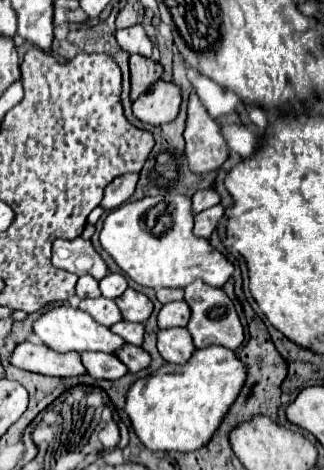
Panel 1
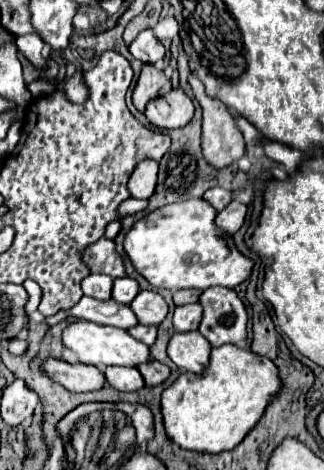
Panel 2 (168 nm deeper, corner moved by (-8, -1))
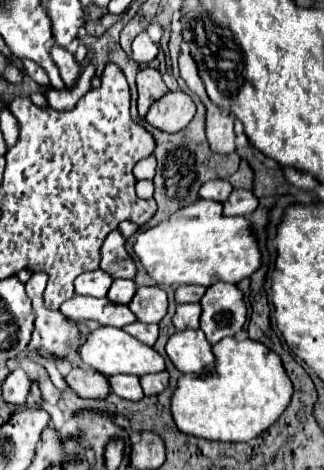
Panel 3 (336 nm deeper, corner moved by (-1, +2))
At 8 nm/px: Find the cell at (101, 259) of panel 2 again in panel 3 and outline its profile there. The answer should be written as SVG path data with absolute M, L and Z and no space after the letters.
M121 231L107 235L101 247L101 269L107 271L113 279L135 279L137 267L133 257L125 249L125 237Z

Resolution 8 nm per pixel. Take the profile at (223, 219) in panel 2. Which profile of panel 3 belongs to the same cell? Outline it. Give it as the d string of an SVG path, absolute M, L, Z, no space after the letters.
M233 189L229 199L223 203L223 211L229 217L241 215L241 217L249 217L259 205L259 199L253 195L253 191L249 189Z

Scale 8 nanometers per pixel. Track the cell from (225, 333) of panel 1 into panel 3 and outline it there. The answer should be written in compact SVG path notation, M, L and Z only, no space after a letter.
M215 283L201 299L201 331L211 345L223 337L237 335L247 321L247 305L243 291L231 283Z

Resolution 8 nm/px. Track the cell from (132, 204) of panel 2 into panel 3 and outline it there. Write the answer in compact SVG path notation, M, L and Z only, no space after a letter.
M141 180L136 183L136 193L141 199L150 199L154 194L154 184L151 180Z

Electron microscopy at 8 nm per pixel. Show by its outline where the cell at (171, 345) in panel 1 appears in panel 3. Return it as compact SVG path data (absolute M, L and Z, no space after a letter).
M201 329L175 333L167 341L167 355L181 373L211 373L215 367L215 355Z

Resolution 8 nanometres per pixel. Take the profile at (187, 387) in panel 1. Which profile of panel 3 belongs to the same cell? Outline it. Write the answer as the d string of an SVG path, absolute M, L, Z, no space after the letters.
M225 337L213 345L217 367L209 375L183 375L171 411L179 431L209 441L251 441L267 431L289 407L293 385L275 351L253 339Z

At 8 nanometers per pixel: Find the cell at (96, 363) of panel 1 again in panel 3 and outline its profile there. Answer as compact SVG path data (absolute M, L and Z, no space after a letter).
M113 375L109 377L111 389L121 397L129 401L139 401L143 397L143 389L139 385L139 379L133 375Z

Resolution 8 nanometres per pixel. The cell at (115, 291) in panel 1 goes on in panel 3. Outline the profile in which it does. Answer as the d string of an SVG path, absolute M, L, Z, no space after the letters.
M115 279L113 285L111 285L111 289L109 289L109 293L107 293L107 297L109 297L109 301L113 301L113 303L123 303L123 305L127 305L127 303L133 299L135 291L137 291L137 283L135 283L135 281Z

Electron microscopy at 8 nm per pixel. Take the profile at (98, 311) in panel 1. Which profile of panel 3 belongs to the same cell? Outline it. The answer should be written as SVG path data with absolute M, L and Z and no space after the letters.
M75 295L69 301L65 301L61 311L67 319L75 323L93 319L99 325L125 327L137 321L137 317L131 313L127 305L117 305L117 303L111 303L109 299L95 299L95 297L83 297L83 295Z

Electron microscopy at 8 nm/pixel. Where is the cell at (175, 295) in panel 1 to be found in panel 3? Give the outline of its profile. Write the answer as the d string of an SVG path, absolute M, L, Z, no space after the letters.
M179 285L175 291L175 301L177 303L197 303L205 295L207 287L201 285Z

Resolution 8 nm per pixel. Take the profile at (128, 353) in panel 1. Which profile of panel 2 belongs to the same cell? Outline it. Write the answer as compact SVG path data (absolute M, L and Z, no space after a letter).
M148 360L144 366L138 366L138 370L148 386L156 386L156 384L164 382L170 374L170 368L166 364L160 364L158 360Z

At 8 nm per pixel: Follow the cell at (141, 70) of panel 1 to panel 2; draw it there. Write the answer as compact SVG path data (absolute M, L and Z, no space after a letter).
M144 64L142 74L140 74L134 94L132 94L132 102L140 112L144 112L148 100L154 100L154 98L166 94L170 88L172 88L172 84L162 70L158 70L152 64Z

